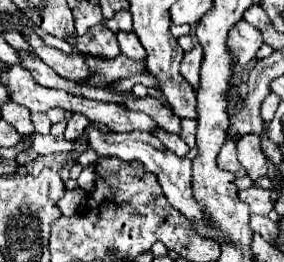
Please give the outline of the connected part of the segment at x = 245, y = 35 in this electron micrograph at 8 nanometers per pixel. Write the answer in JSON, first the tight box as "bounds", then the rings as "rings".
{"bounds":[229,21,263,87],"rings":[[[239,21],[229,31],[229,53],[233,59],[233,87],[241,85],[243,73],[251,61],[255,61],[257,49],[263,45],[259,29],[249,25],[247,21]]]}

